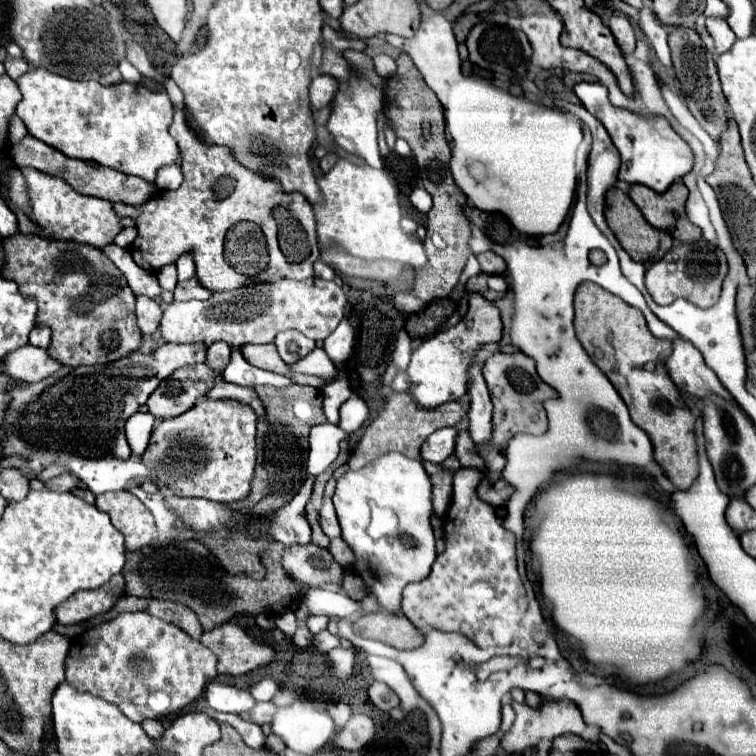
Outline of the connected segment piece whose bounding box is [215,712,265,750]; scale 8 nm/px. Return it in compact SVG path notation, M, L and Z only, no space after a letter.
M217 712L215 714L215 720L217 722L229 722L239 734L241 734L241 738L243 738L243 742L249 746L249 748L253 748L253 750L261 750L263 748L263 744L265 744L265 736L263 736L263 732L261 732L261 728L257 726L257 724L253 724L253 722L247 722L247 720L243 720L241 716L237 716L237 714L223 714L223 712Z

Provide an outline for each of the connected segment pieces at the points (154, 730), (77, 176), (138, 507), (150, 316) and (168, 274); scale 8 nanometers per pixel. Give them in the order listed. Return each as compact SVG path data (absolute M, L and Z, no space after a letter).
M145 720L141 726L143 726L143 730L145 730L151 738L161 738L163 732L165 732L165 728L163 728L163 724L161 724L159 720Z
M25 136L21 142L17 142L11 148L11 156L13 156L13 160L19 168L33 166L33 168L37 168L45 174L53 174L53 176L63 178L79 194L97 196L97 198L103 198L103 200L109 200L109 202L123 202L123 204L131 204L131 206L141 206L149 198L153 198L153 194L157 192L155 184L149 184L149 182L145 182L137 176L127 176L127 174L113 170L113 168L105 168L105 166L99 166L99 164L87 164L87 162L81 162L81 160L71 160L71 158L63 156L59 150L43 144L41 140L35 140L33 136Z
M105 492L97 496L95 506L109 514L113 526L125 536L127 552L137 552L137 548L151 544L155 536L155 518L131 492Z
M137 296L137 324L141 328L143 334L153 334L157 328L159 328L159 320L161 320L161 304L159 302L153 302L151 298L147 296Z
M169 264L169 266L163 266L159 272L157 272L157 280L159 280L159 286L163 290L175 290L175 284L177 284L177 270L175 270L175 264Z

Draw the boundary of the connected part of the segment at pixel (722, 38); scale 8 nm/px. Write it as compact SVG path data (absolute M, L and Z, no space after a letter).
M707 18L707 32L713 38L717 54L727 52L733 46L733 42L737 40L737 36L733 36L733 30L729 28L729 24L723 18Z

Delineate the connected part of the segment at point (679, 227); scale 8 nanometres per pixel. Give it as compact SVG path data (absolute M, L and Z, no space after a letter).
M683 182L671 184L663 194L641 184L633 184L629 190L629 198L637 204L651 226L669 232L669 236L679 242L697 242L701 238L701 230L691 224L685 214L687 196L689 192Z

